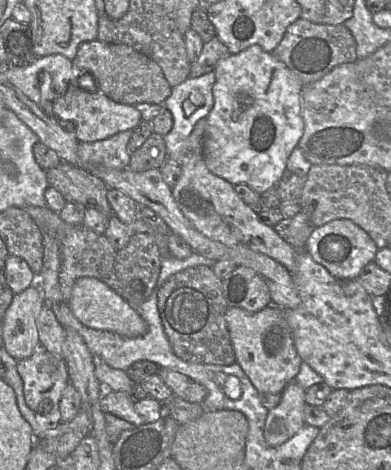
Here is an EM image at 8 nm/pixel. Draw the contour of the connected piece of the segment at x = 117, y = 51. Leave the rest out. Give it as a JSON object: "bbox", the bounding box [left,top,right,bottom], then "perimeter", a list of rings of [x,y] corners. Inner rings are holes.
{"bbox":[72,39,172,104],"perimeter":[[[98,39],[82,42],[72,63],[76,69],[87,69],[95,73],[104,94],[117,103],[163,104],[172,91],[160,66],[147,55],[125,44],[106,43]]]}

